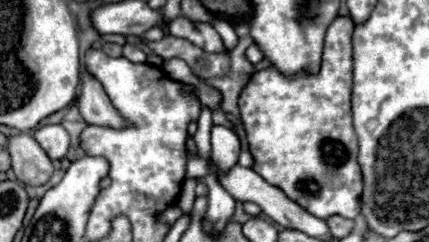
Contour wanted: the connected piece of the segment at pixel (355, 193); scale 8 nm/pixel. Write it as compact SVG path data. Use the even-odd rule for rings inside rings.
M336 17L330 23L318 73L300 71L288 77L276 67L266 67L256 71L240 93L240 119L254 159L252 169L318 219L332 215L356 219L360 215L364 181L356 161L358 139L350 113L352 31L350 17ZM310 181L318 185L316 193L308 191Z

